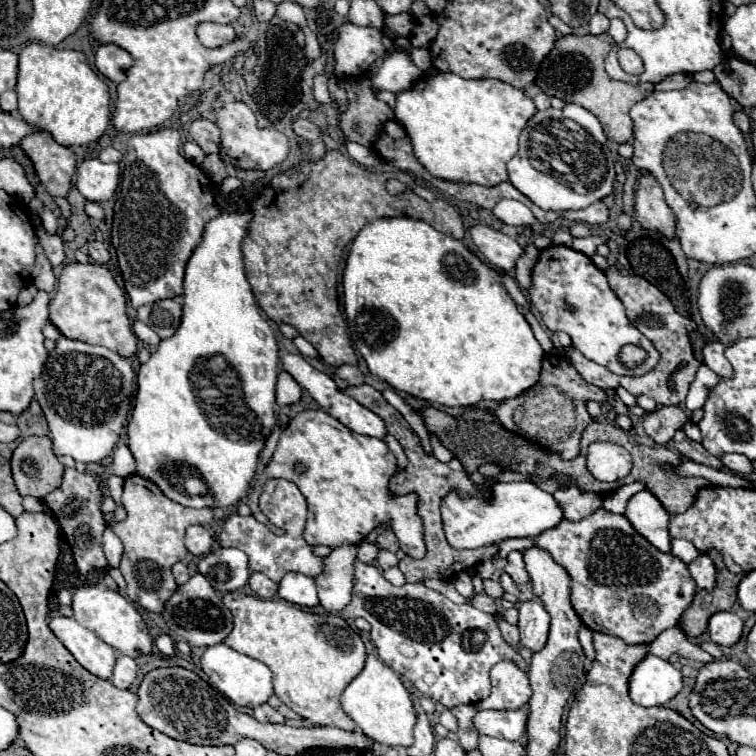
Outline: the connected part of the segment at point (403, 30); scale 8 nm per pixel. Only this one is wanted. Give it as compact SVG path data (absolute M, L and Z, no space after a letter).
M385 15L385 29L393 29L397 35L403 35L403 37L409 37L411 35L411 29L413 29L413 17L411 15Z

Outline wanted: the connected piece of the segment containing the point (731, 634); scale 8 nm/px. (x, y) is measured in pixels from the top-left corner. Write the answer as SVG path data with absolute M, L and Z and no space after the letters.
M721 611L709 619L709 637L717 645L731 647L741 639L741 633L743 633L743 621L735 613Z

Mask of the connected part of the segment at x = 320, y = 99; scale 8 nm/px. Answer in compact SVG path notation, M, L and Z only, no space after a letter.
M317 75L315 77L315 85L313 85L313 99L321 105L335 105L335 97L329 93L327 89L327 77L325 75Z

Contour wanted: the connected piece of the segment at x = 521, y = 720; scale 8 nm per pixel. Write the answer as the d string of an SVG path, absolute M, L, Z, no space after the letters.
M479 711L473 723L481 735L519 741L525 735L527 711Z

